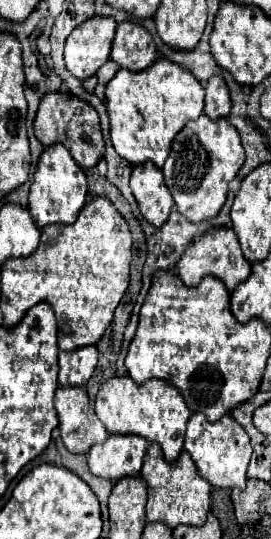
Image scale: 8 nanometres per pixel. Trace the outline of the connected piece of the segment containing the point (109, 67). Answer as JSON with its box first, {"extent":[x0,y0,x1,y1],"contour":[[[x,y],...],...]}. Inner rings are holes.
{"extent":[96,59,120,85],"contour":[[[108,59],[108,61],[106,61],[106,65],[104,65],[104,67],[100,67],[100,71],[96,73],[96,77],[98,77],[98,81],[100,81],[100,83],[104,83],[104,85],[106,85],[106,83],[116,75],[116,71],[118,71],[118,69],[120,69],[120,67],[118,67],[112,59]]]}

